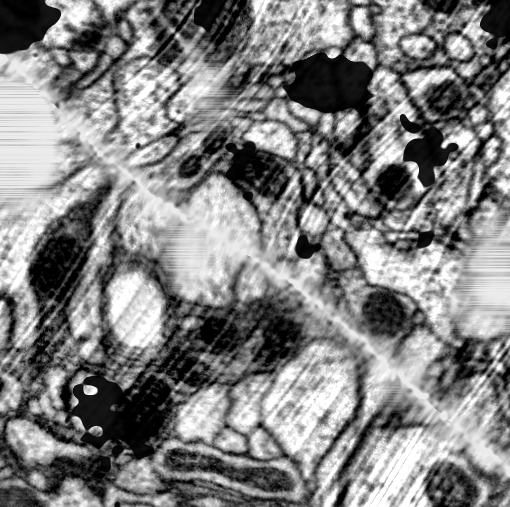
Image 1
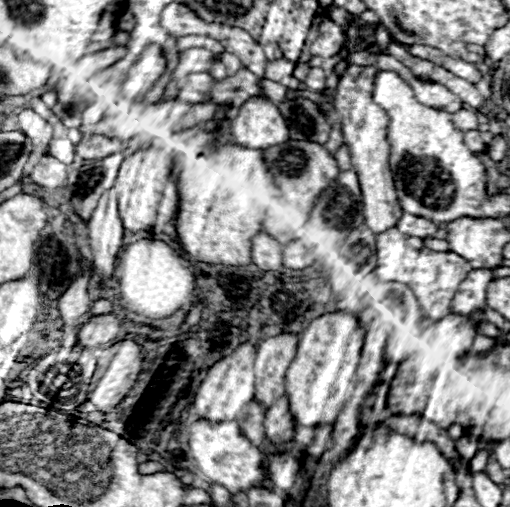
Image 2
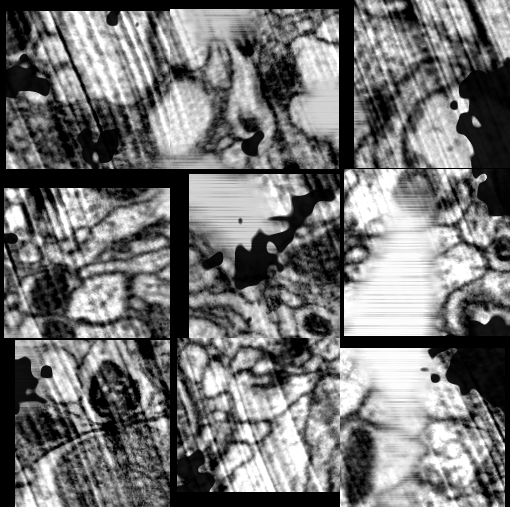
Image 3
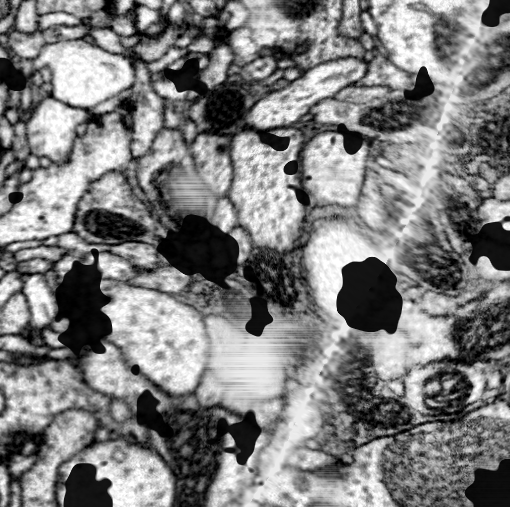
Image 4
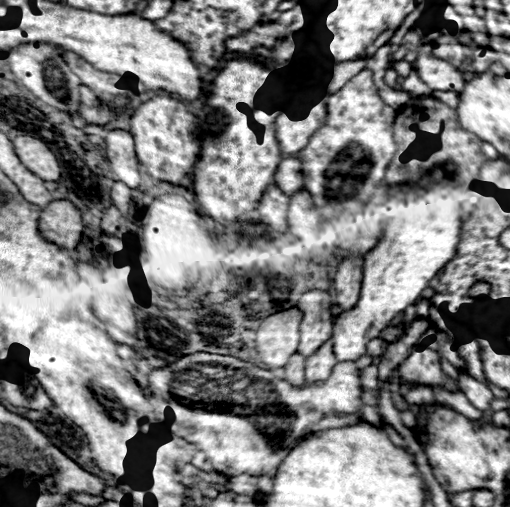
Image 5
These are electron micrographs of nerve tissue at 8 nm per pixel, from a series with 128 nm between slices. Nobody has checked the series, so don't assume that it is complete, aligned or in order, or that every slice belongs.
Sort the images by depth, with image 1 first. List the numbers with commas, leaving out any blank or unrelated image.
1, 2, 3, 4, 5

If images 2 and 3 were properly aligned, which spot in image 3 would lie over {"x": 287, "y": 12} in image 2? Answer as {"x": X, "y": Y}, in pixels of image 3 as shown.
{"x": 63, "y": 193}

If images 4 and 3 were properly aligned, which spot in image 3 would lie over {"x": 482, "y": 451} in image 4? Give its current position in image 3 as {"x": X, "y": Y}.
{"x": 161, "y": 461}

